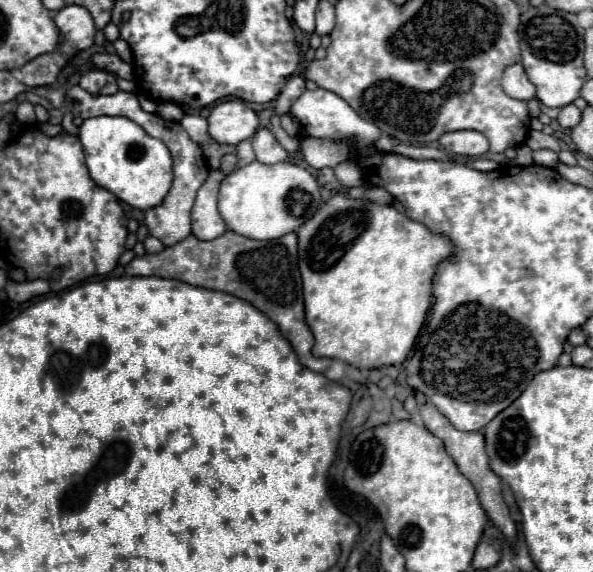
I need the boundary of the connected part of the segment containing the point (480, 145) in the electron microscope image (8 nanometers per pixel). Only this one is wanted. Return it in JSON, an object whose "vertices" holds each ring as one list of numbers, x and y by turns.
{"vertices":[[478,131,444,133,438,141,450,153,464,155,464,157,478,157,478,155,484,155,488,151,488,139]]}

